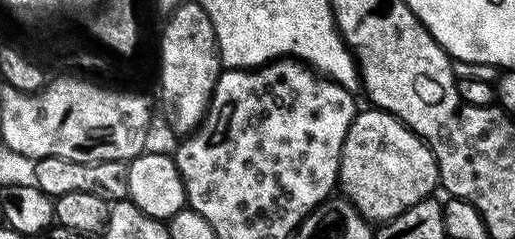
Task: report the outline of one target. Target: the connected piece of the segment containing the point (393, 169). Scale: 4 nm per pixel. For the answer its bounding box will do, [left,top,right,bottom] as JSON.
[338,107,440,223]

